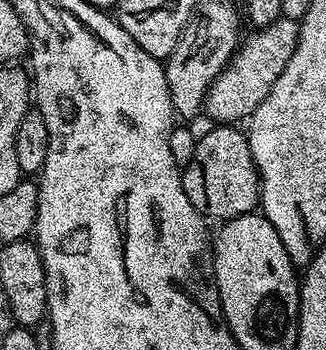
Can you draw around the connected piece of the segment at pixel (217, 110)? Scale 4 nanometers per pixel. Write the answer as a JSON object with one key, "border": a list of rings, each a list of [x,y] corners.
{"border":[[[281,16],[269,26],[262,26],[251,31],[253,34],[239,43],[238,49],[228,61],[227,66],[214,80],[204,97],[203,113],[209,114],[216,124],[236,124],[247,119],[266,100],[270,88],[274,88],[274,80],[282,76],[282,68],[286,68],[286,60],[294,52],[300,35],[300,23]]]}

